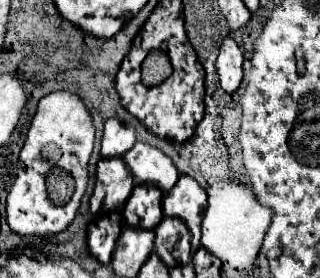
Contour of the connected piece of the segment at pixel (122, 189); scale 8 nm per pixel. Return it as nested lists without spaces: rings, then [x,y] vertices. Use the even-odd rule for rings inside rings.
[[[100,158],[96,170],[96,186],[90,198],[92,214],[100,216],[124,206],[132,194],[132,188],[132,174],[124,166],[122,158]]]

